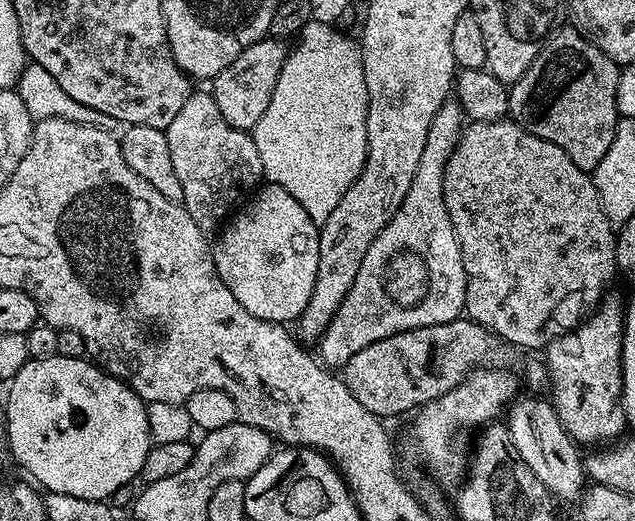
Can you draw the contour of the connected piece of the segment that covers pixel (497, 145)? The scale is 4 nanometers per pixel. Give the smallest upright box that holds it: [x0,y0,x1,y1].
[445,120,617,352]

